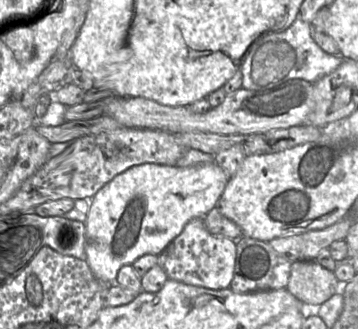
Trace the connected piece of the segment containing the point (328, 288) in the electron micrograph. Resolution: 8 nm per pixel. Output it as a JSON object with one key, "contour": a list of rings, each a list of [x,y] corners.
{"contour":[[[299,260],[292,262],[286,289],[304,304],[306,313],[312,313],[342,286],[333,271],[315,260]]]}

